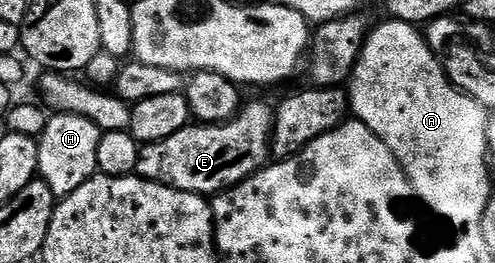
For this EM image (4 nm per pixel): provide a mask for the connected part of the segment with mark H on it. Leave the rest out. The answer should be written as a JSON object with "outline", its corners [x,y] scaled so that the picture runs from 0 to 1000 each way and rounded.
{"outline":[[[109,430],[99,452],[95,487],[87,487],[79,548],[79,639],[75,643],[81,688],[103,715],[109,757],[133,753],[152,715],[168,715],[176,684],[198,658],[200,532],[208,498],[192,471],[192,456],[176,456],[176,441],[158,433]]]}

